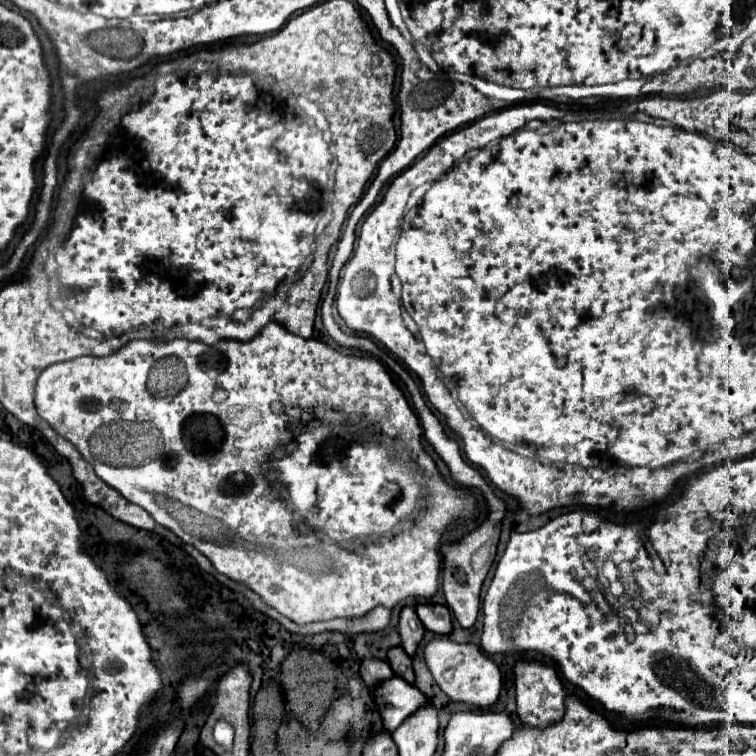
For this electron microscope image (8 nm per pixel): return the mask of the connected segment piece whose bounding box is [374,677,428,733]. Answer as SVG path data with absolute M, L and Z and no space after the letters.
M392 677L378 683L374 689L374 703L382 715L384 729L392 733L408 715L428 703L428 699L402 677Z

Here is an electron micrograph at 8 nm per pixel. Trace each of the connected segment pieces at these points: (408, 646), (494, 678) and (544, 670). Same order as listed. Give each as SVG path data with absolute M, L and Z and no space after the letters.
M402 607L400 619L398 619L398 629L400 629L400 637L402 637L402 647L412 657L424 635L424 625L412 607Z
M436 637L426 643L424 647L424 659L426 665L438 683L438 687L452 699L452 701L464 701L478 707L492 705L498 699L502 677L498 665L488 659L488 655L474 643L456 643L448 637Z
M520 659L514 665L514 677L516 677L516 703L518 703L518 717L520 721L532 725L532 727L546 727L564 715L564 687L562 681L552 665L546 665L536 659Z

